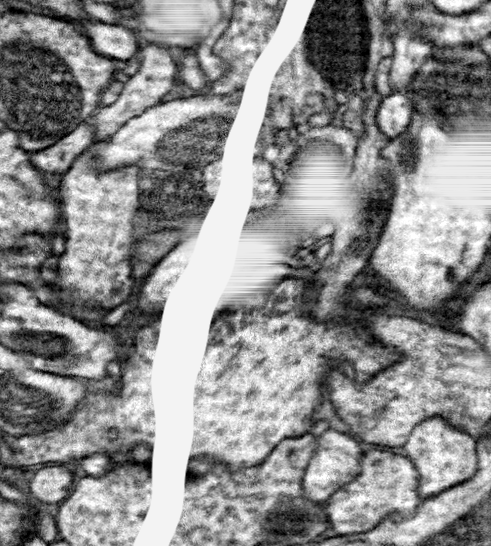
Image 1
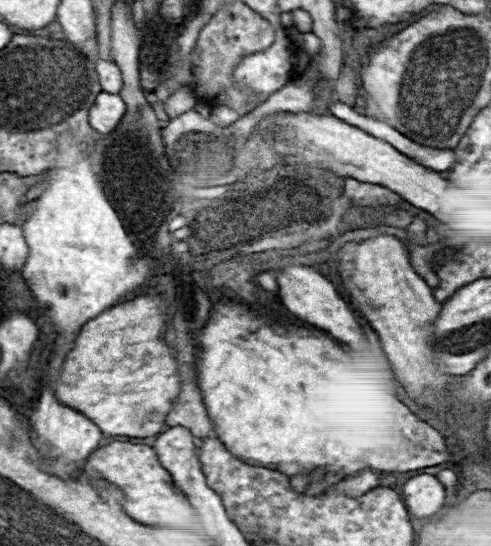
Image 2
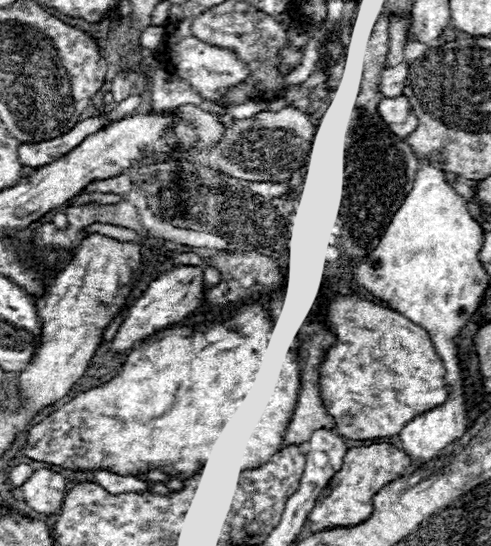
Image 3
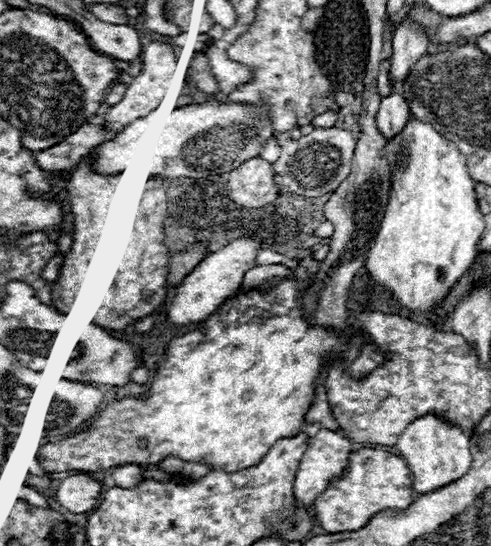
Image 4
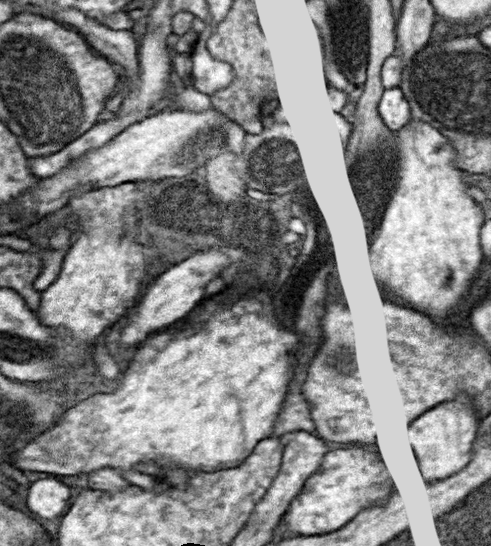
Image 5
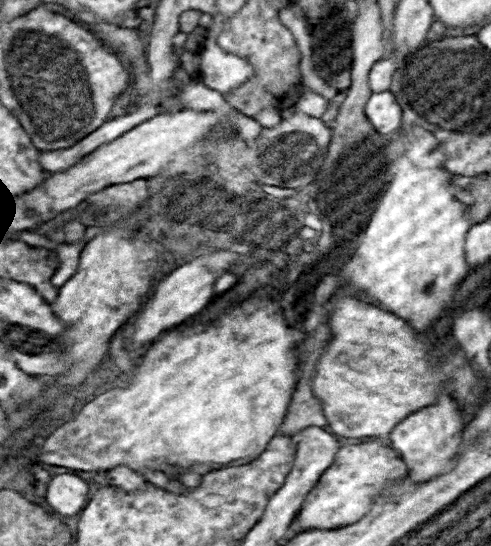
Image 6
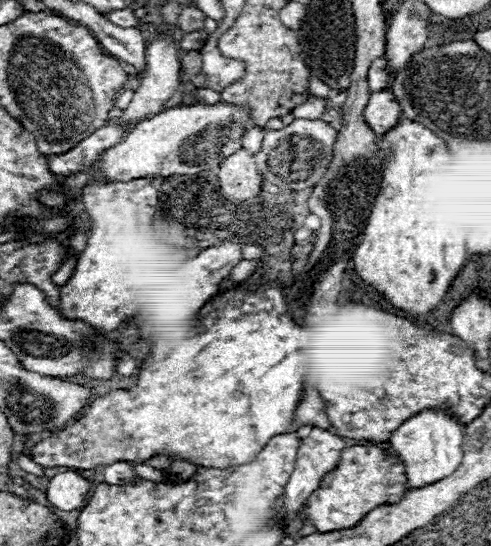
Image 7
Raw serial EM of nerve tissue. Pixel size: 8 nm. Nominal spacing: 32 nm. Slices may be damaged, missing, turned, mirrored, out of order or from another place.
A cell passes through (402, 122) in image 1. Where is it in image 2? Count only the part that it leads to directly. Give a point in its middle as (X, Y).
(109, 109)

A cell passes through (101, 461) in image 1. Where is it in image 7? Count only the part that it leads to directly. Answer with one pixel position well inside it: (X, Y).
(121, 472)

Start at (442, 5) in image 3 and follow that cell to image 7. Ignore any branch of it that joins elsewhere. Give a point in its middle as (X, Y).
(408, 35)

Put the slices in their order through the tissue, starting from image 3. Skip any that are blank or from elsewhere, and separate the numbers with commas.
3, 2, 6, 5, 7, 4, 1

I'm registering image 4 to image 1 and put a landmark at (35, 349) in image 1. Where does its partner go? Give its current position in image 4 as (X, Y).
(35, 348)

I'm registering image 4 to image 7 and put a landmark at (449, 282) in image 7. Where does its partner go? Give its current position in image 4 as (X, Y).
(455, 284)

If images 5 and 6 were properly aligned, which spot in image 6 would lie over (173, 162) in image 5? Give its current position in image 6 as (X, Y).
(184, 159)

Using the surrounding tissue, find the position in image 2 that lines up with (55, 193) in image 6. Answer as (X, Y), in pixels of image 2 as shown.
(435, 193)

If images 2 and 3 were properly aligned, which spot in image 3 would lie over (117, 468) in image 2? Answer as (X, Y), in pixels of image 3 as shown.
(382, 470)

